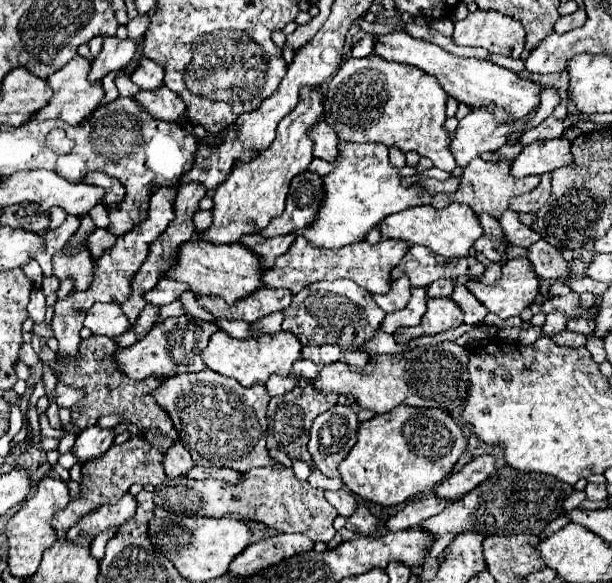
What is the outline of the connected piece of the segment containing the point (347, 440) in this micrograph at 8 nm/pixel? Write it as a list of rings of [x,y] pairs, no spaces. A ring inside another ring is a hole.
[[[341,404],[313,420],[309,430],[309,454],[327,478],[341,478],[337,466],[357,440],[357,424],[357,414]]]

